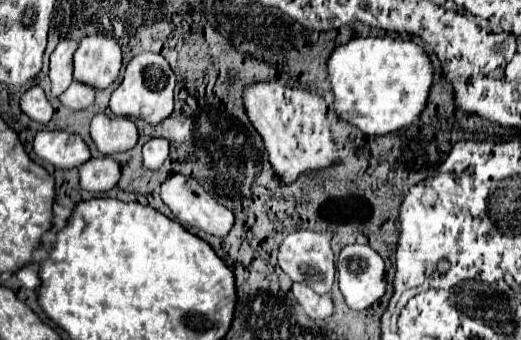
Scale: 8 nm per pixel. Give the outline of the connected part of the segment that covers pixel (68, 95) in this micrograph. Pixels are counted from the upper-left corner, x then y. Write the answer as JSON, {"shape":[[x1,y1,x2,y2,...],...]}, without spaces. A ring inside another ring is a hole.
{"shape":[[73,80,71,86,59,96,59,100,63,106,67,106,71,110,83,110,95,102,95,88]]}

